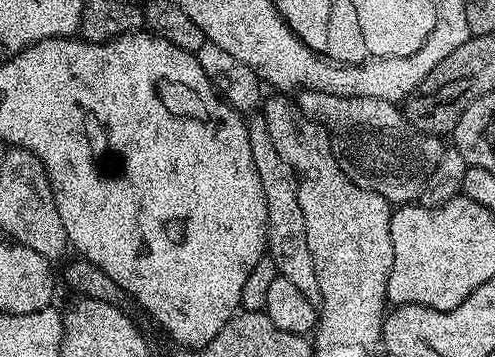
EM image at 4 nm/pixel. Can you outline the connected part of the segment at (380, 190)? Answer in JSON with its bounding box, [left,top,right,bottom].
[296,88,443,203]

